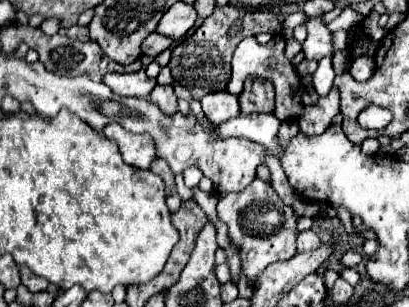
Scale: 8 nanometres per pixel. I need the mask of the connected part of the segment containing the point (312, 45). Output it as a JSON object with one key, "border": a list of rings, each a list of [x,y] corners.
{"border":[[[309,17],[303,27],[307,29],[307,39],[303,43],[303,53],[305,59],[323,59],[333,55],[333,35],[331,31],[321,23],[319,17]]]}

